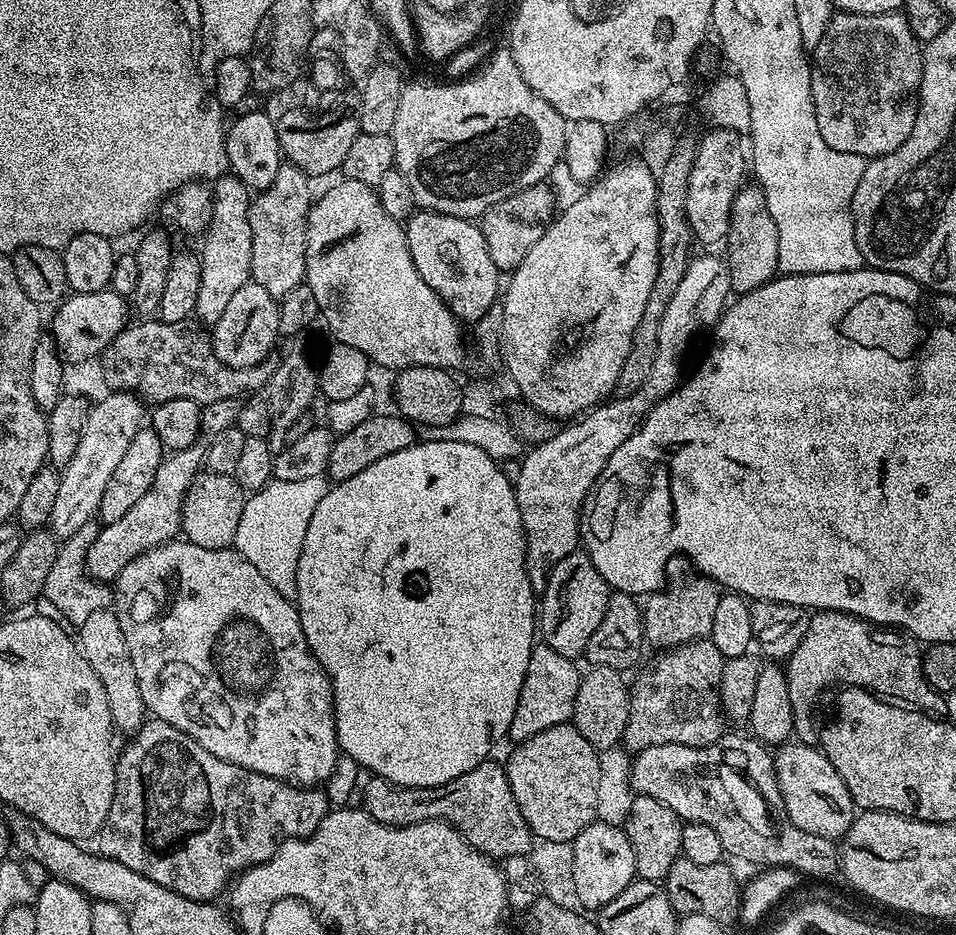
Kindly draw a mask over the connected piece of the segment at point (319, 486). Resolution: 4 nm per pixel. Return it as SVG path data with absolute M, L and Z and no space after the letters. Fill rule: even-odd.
M323 475L293 482L282 482L278 479L269 481L245 499L238 530L235 531L235 549L259 572L265 571L264 564L288 564L288 582L294 584L306 526L326 492Z

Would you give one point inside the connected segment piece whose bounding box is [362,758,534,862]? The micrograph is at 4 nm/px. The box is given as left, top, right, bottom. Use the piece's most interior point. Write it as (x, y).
(479, 804)

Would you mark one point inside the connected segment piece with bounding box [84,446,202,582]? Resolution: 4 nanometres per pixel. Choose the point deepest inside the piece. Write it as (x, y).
(153, 520)

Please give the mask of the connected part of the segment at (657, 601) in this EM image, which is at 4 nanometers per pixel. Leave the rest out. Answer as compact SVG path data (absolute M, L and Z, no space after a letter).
M674 554L664 567L664 583L661 589L649 593L642 604L645 641L650 646L652 644L660 648L658 650L667 650L709 637L721 595L721 587L716 581L695 573L682 556Z

